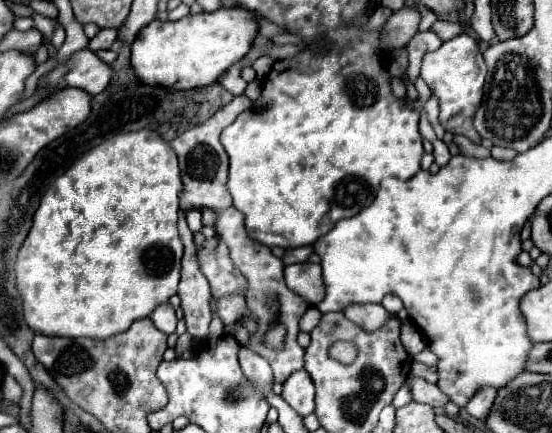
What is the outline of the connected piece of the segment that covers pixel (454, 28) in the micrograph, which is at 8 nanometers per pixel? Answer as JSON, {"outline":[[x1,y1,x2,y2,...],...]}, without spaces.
{"outline":[[437,20,437,22,433,24,433,28,431,28,431,30,433,30,433,32,437,32,443,40,455,38,457,34,463,34,463,32,465,32,463,24,459,24,459,22,445,22,445,20]]}

